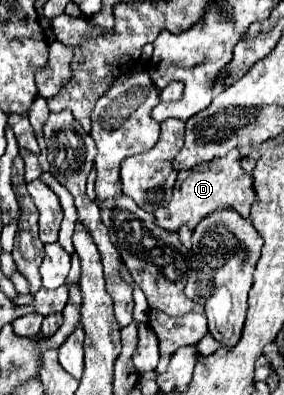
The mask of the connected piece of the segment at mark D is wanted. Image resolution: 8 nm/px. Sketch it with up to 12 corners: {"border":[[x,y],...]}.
{"border":[[238,151],[180,171],[158,227],[190,231],[218,209],[250,215]]}

